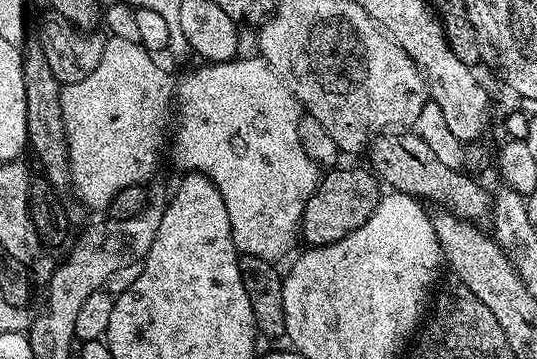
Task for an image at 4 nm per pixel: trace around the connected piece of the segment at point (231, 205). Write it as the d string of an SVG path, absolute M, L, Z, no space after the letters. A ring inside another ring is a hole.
M234 58L223 63L204 63L201 66L204 68L189 73L180 82L179 129L176 130L175 141L171 144L171 156L175 159L177 167L184 168L182 170L184 173L200 172L203 176L209 177L213 186L217 186L217 190L221 190L221 198L225 198L225 210L229 210L229 226L233 234L236 252L245 256L256 256L262 260L279 262L279 259L290 250L295 236L297 240L297 233L300 231L303 222L303 211L307 205L307 200L315 193L315 187L319 184L321 169L305 154L305 150L301 150L301 142L297 138L297 122L301 112L297 107L295 96L287 89L285 82L281 82L281 78L277 78L277 74L273 74L273 70L262 58L254 58L255 60L241 59Z

